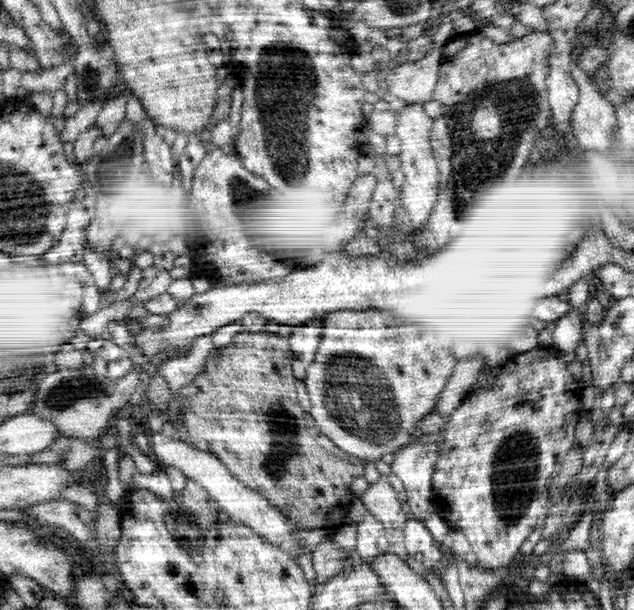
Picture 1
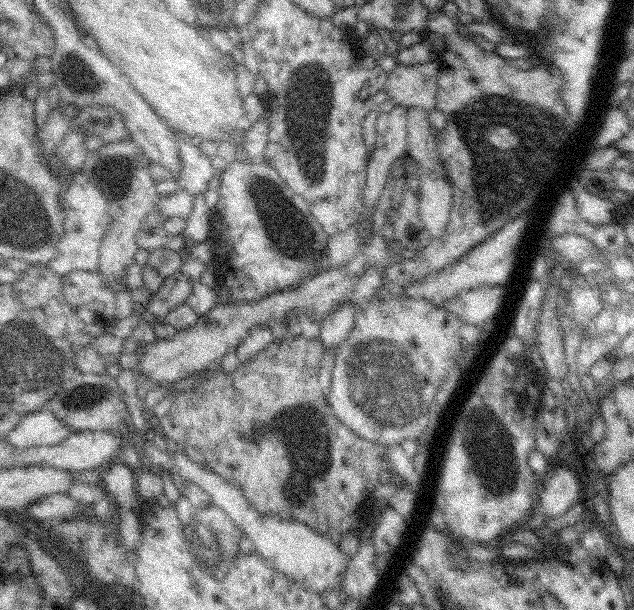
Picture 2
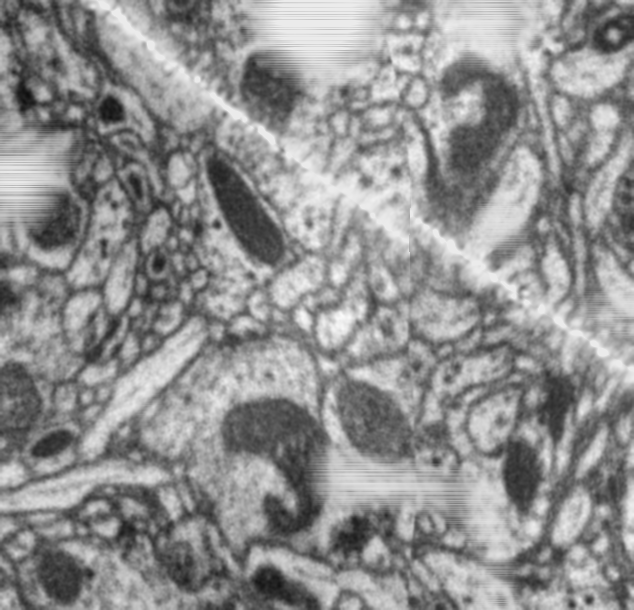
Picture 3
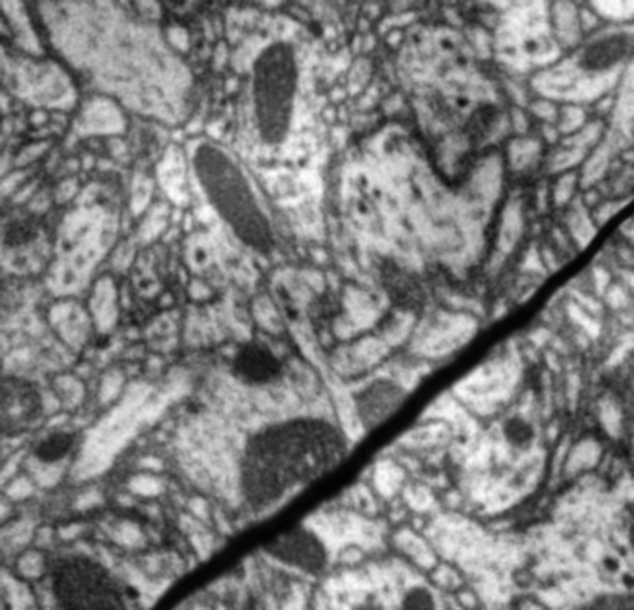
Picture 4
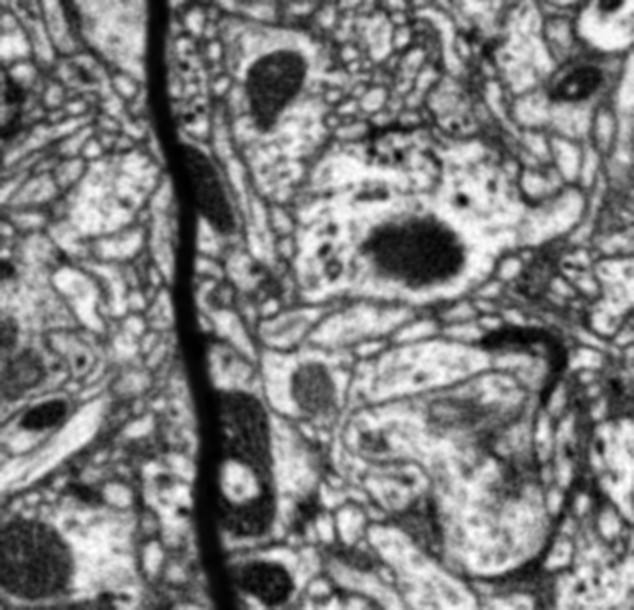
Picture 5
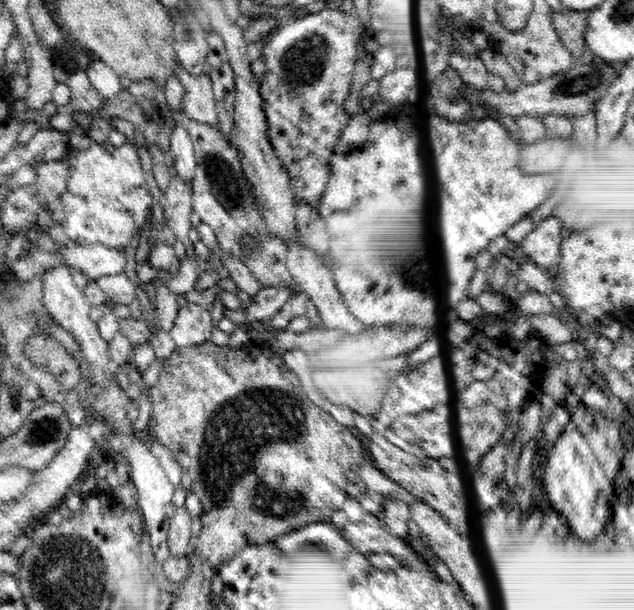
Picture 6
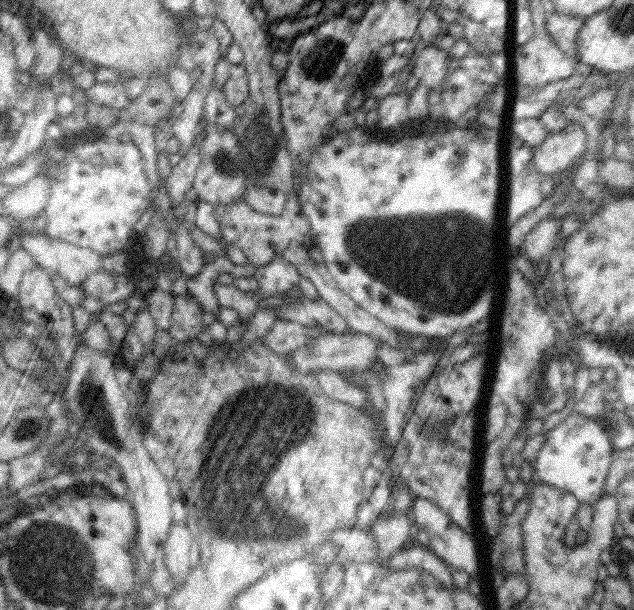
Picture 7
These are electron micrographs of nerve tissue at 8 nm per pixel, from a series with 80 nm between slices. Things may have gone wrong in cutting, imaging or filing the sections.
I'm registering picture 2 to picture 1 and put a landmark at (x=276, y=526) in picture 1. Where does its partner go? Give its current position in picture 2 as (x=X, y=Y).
(x=295, y=542)

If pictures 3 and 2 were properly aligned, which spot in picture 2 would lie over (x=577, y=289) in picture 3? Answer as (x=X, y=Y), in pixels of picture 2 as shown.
(x=550, y=277)

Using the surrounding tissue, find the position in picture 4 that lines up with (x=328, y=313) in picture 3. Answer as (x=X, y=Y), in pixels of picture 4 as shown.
(x=338, y=316)

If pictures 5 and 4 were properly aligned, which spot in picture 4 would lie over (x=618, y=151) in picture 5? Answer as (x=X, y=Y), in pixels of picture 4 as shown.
(x=623, y=107)

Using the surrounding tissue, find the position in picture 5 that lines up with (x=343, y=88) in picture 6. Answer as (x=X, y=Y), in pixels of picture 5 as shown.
(x=318, y=105)

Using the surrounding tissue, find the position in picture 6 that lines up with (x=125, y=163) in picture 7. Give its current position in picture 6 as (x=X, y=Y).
(x=129, y=164)

